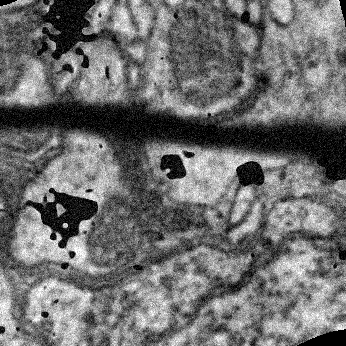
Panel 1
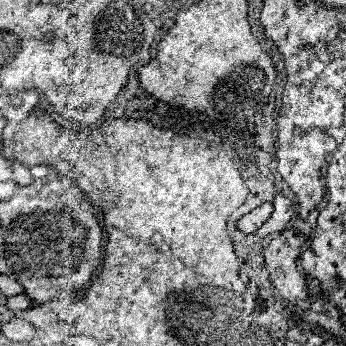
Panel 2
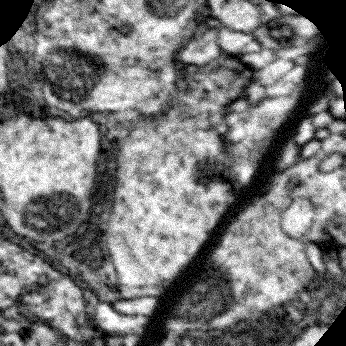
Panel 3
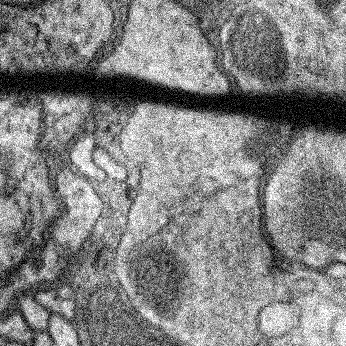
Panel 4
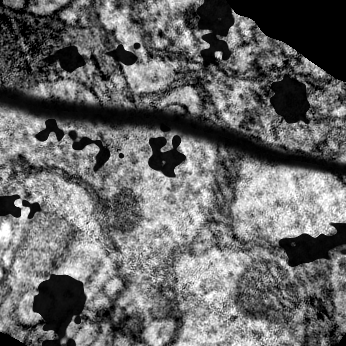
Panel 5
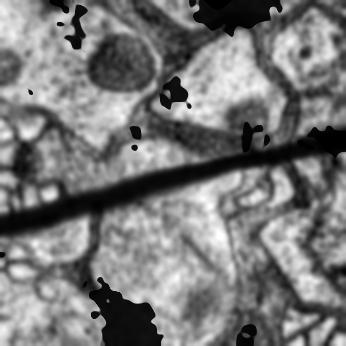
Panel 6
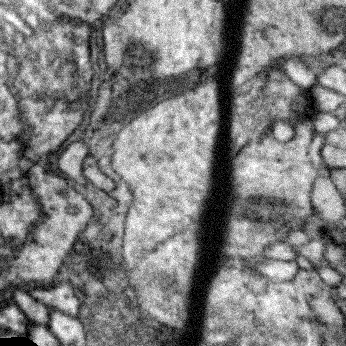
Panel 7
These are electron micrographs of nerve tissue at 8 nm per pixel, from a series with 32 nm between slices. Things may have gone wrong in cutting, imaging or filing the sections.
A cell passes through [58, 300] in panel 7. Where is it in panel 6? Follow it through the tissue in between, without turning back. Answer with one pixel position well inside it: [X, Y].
[293, 321]

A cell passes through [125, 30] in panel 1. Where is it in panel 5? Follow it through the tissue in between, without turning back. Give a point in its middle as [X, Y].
[88, 332]

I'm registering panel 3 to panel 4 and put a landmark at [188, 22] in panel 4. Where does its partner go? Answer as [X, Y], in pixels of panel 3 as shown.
[25, 125]

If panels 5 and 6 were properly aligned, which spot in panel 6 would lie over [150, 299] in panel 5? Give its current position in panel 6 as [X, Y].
[53, 152]

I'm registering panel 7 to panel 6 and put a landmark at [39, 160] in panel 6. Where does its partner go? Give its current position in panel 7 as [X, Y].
[293, 103]

